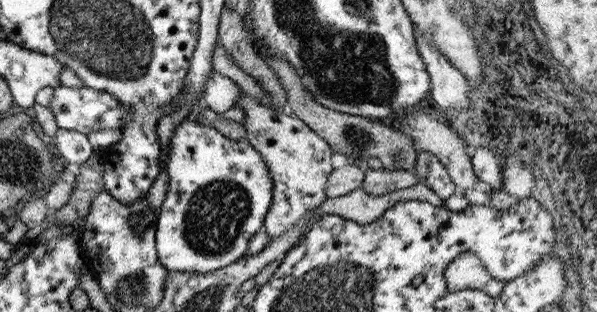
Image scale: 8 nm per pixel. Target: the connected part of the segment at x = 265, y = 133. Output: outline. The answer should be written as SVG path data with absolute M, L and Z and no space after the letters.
M242 90L234 107L242 108L244 139L258 151L271 176L272 201L264 217L263 229L270 240L275 239L288 227L295 225L304 213L318 207L327 199L324 189L327 187L329 175L333 172L330 163L332 150L328 142L300 118L289 112L262 106L254 98L247 97Z

